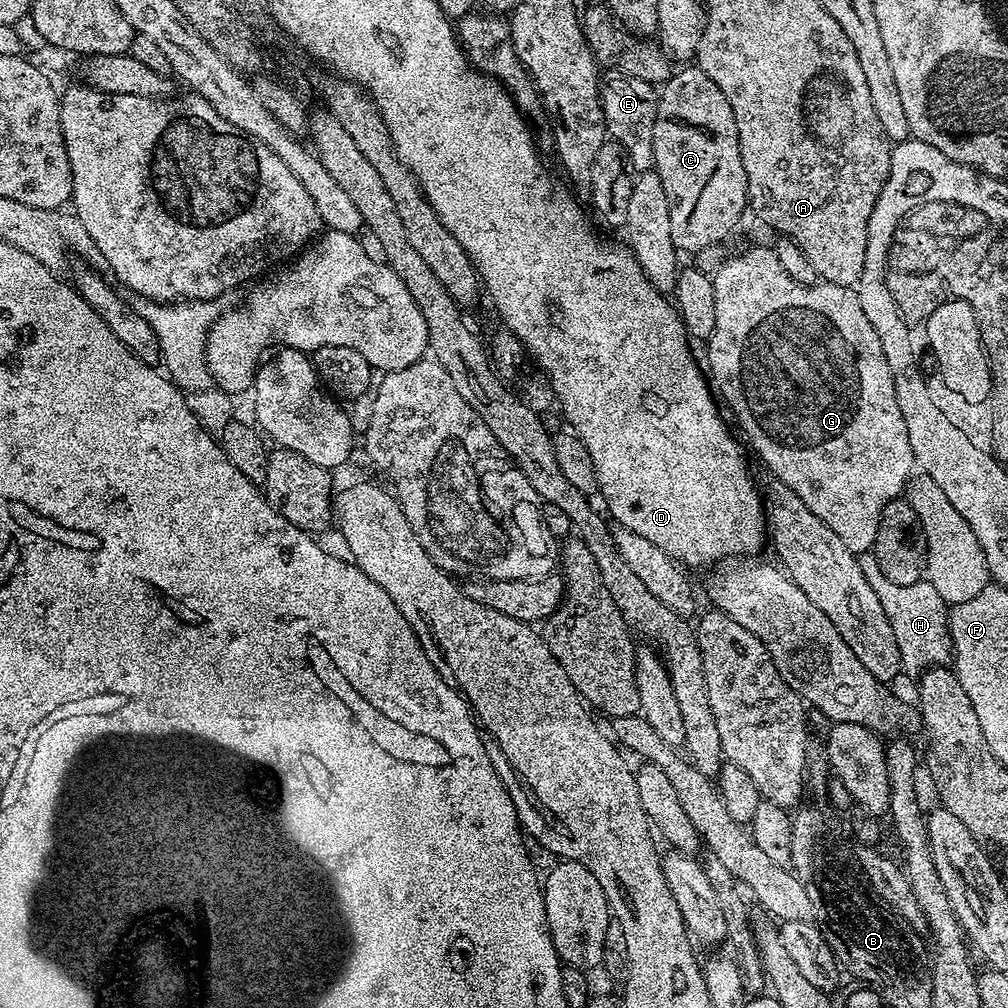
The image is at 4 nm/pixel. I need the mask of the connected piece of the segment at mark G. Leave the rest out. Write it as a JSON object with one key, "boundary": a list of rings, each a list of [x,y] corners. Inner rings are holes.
{"boundary":[[[771,247],[748,248],[741,256],[732,256],[723,261],[712,276],[714,282],[714,334],[706,341],[708,348],[708,368],[711,383],[723,403],[732,407],[736,420],[742,431],[748,435],[754,451],[760,460],[772,471],[775,479],[781,480],[842,542],[846,542],[846,550],[854,553],[871,552],[882,510],[886,510],[886,502],[897,499],[905,491],[906,485],[914,472],[914,457],[910,446],[910,434],[906,434],[906,422],[902,418],[902,410],[898,406],[898,394],[894,386],[894,378],[890,370],[890,362],[886,362],[886,354],[882,350],[882,342],[870,322],[866,318],[866,310],[862,310],[860,293],[855,287],[847,288],[837,284],[823,282],[813,285],[802,285],[790,278],[782,268]]]}

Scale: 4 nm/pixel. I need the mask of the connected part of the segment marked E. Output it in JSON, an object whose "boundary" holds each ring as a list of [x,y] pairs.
{"boundary":[[[608,70],[600,81],[600,101],[604,107],[607,135],[628,152],[628,160],[637,173],[653,171],[652,143],[656,121],[658,92],[642,78],[625,76],[619,70]]]}

